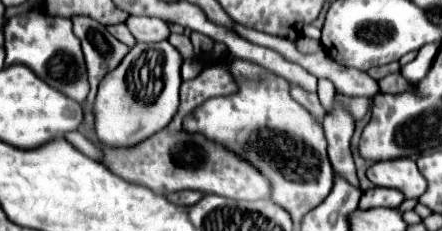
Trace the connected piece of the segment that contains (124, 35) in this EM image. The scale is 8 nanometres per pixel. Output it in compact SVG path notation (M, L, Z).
M111 25L111 27L107 27L109 29L109 33L113 35L113 37L117 37L121 43L125 43L127 47L133 47L135 45L135 37L131 35L131 31L125 27L125 25Z

